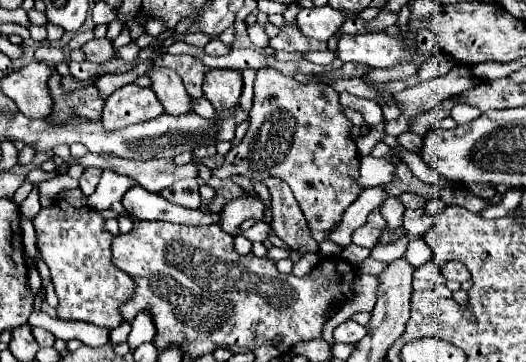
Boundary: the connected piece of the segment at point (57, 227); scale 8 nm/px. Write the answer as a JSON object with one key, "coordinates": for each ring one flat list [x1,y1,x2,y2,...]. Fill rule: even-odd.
{"coordinates":[[65,199,53,203,51,209,43,209,35,219,37,243,51,271,51,281,59,297,59,319,85,321,99,327,115,329,123,323,119,307,133,295,133,279,119,271,109,257,113,235,103,227,105,219,91,207,71,207]]}

